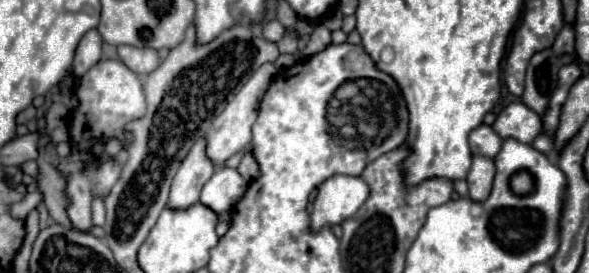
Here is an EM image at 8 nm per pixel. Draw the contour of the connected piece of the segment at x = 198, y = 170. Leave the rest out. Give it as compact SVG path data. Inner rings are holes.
M201 138L189 150L189 156L181 162L181 166L173 178L167 208L185 210L185 208L193 206L199 200L199 192L201 192L203 184L209 180L209 176L213 176L213 172L215 172L213 164L209 164L209 160L205 160L205 140Z

